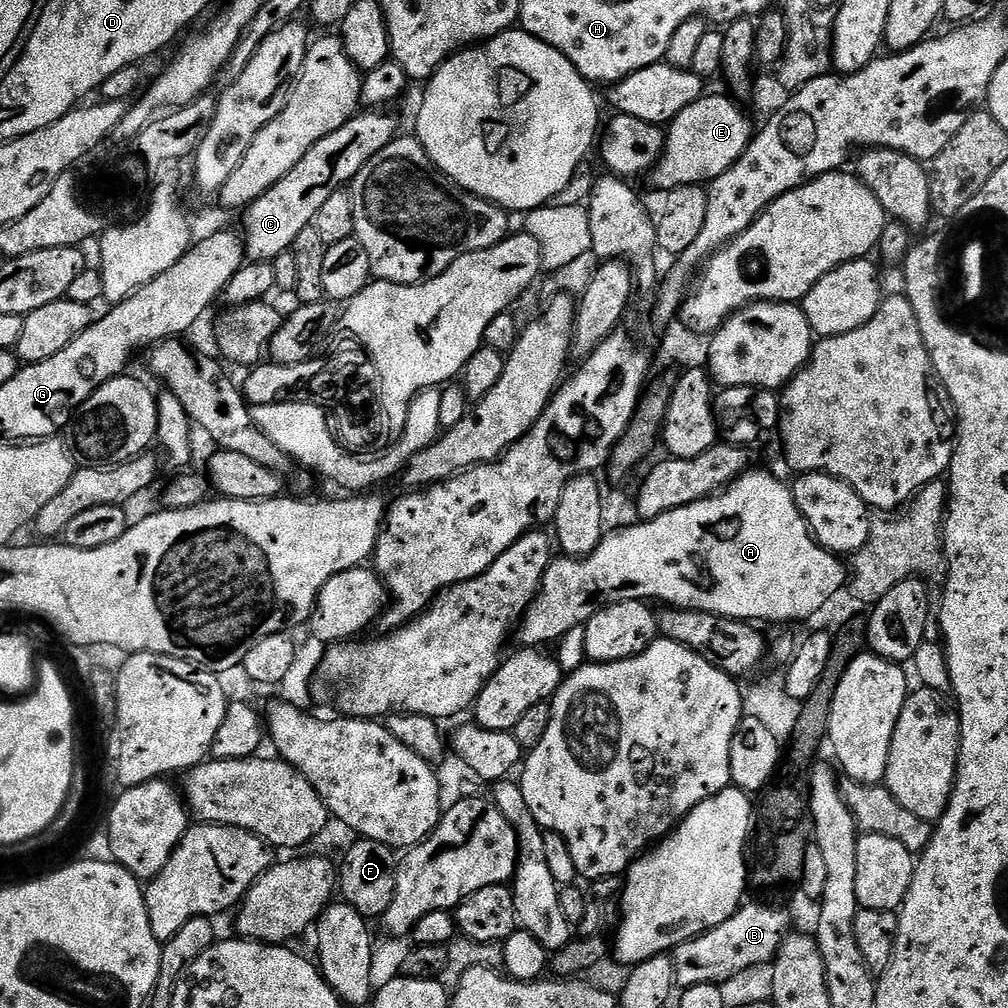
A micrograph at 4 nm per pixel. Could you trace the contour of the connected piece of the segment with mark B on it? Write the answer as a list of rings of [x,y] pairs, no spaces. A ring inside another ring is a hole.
[[[745,903],[740,911],[726,918],[722,926],[714,926],[710,931],[675,948],[671,957],[676,988],[683,990],[699,984],[722,985],[747,967],[771,965],[789,932],[788,916],[782,909],[771,908],[768,904]]]

